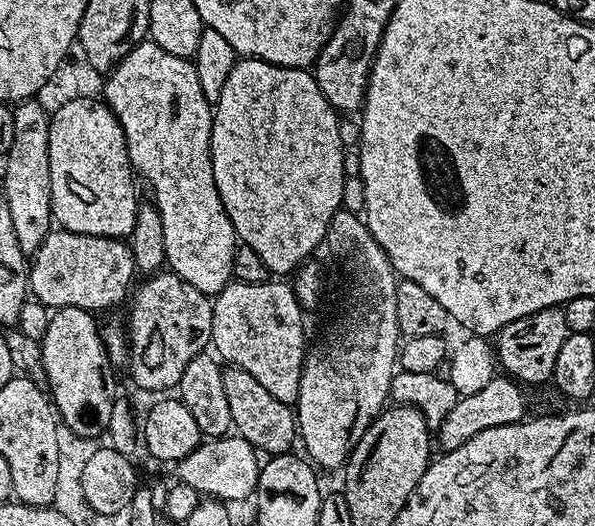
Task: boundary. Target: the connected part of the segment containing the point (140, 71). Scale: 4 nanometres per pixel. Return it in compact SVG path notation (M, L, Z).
M147 39L128 51L122 62L109 70L107 77L110 78L106 81L104 94L106 106L114 112L124 131L130 166L141 180L143 177L150 184L150 189L154 192L152 204L160 211L160 220L164 223L166 265L177 277L196 287L196 291L217 295L233 278L232 259L239 240L232 227L232 219L228 219L216 191L210 158L214 122L212 102L204 99L193 60L168 55L164 47Z

